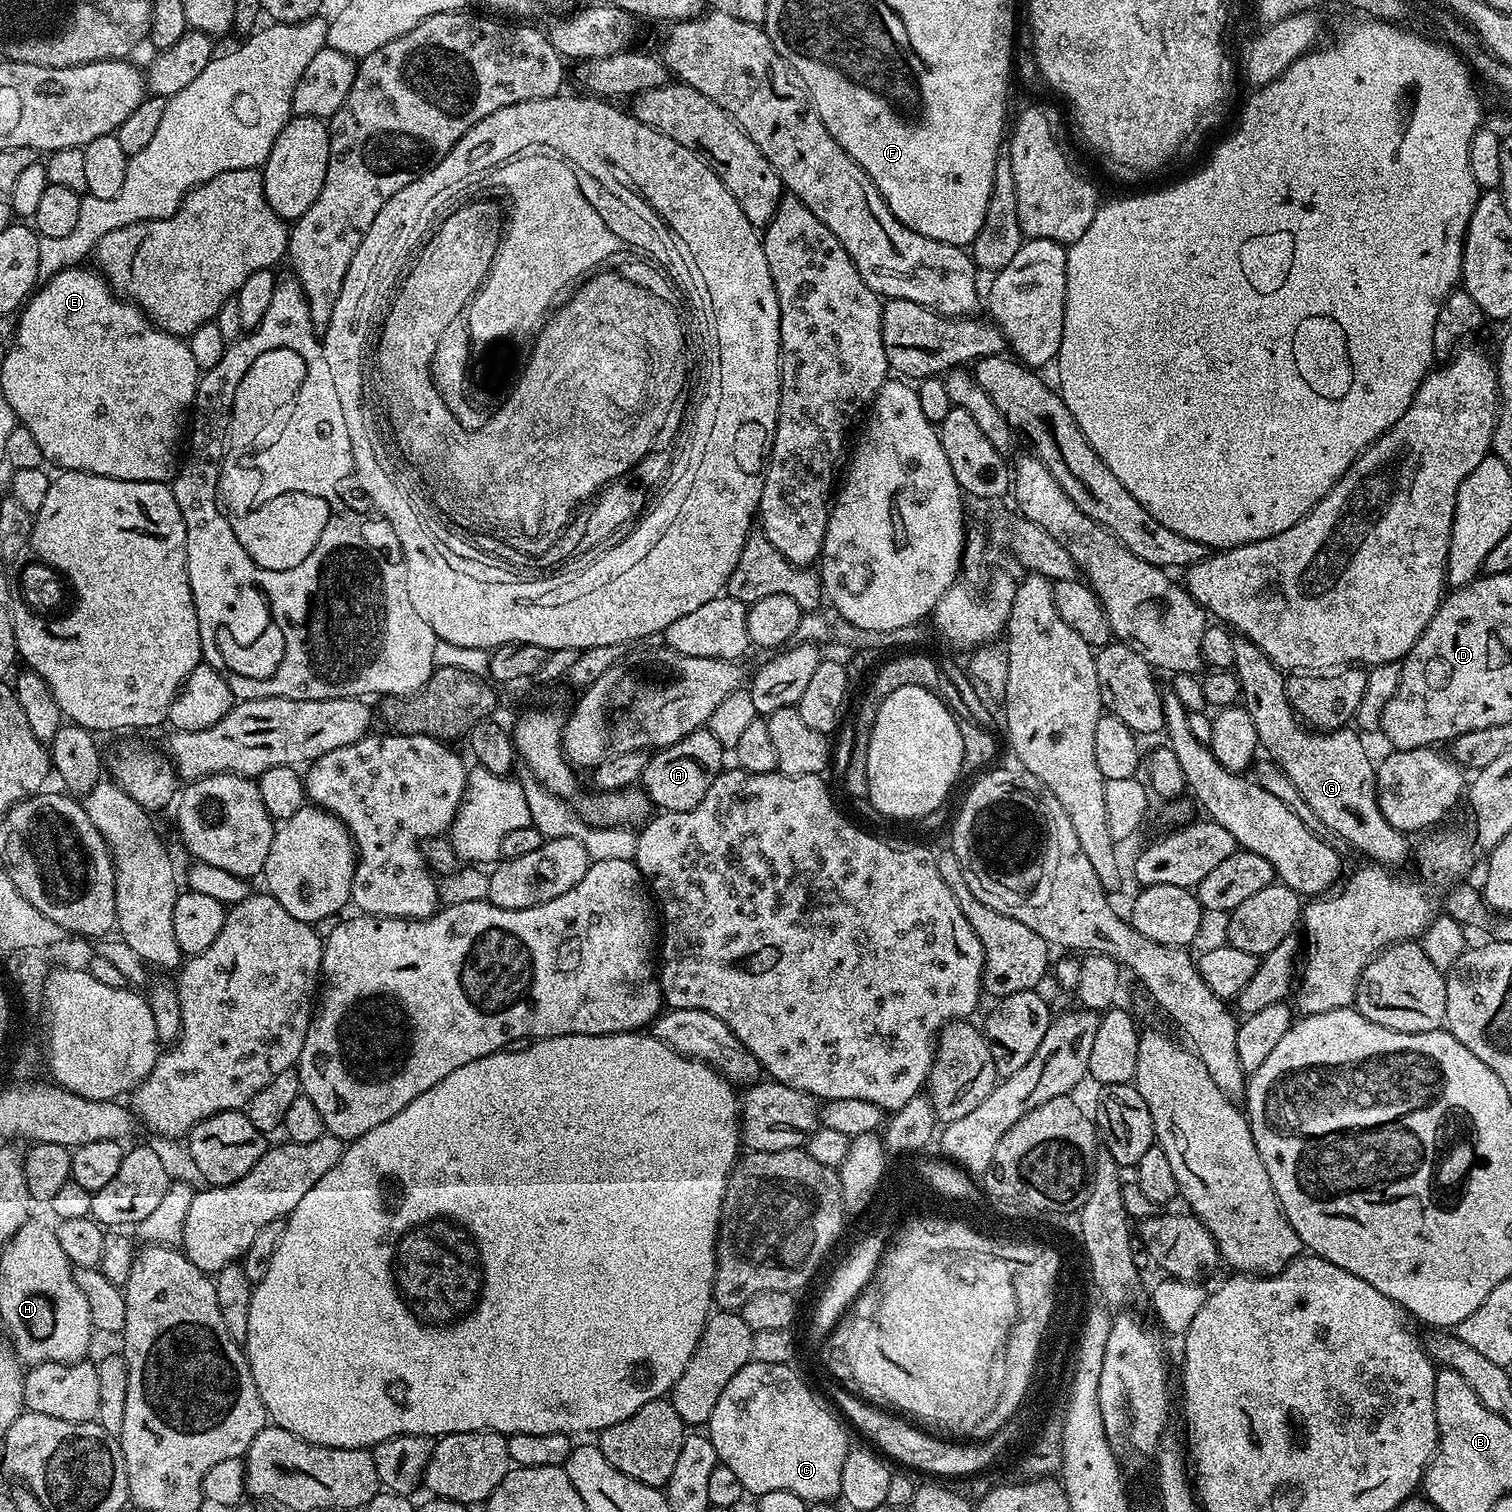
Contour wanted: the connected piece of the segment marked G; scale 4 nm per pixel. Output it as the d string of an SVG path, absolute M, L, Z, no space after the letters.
M1239 634L1233 635L1234 642L1234 662L1232 663L1231 671L1235 673L1237 680L1240 683L1240 698L1242 699L1242 707L1246 710L1246 714L1250 714L1250 719L1254 722L1254 730L1258 730L1258 745L1261 749L1268 751L1267 759L1276 767L1282 769L1290 778L1290 782L1298 790L1298 794L1302 794L1302 798L1306 802L1306 806L1310 806L1310 810L1314 810L1314 814L1318 814L1318 818L1322 818L1322 822L1326 822L1326 826L1330 830L1334 830L1334 834L1339 836L1339 839L1344 844L1348 843L1350 847L1357 848L1364 856L1369 856L1369 861L1375 862L1381 866L1393 866L1392 864L1404 864L1410 860L1410 852L1408 856L1408 840L1409 837L1405 833L1400 832L1394 826L1390 826L1386 822L1386 818L1382 818L1382 810L1376 805L1376 774L1374 771L1374 760L1368 757L1368 752L1364 749L1364 744L1361 733L1353 730L1351 727L1335 728L1332 732L1321 732L1313 730L1311 727L1305 726L1296 711L1292 709L1292 703L1288 700L1288 685L1286 683L1285 673L1276 663L1270 658L1266 658L1266 654L1262 654L1262 650L1254 642L1250 642L1246 637Z

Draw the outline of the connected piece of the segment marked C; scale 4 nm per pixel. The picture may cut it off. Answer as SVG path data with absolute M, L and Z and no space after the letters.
M757 1360L742 1366L714 1405L706 1435L714 1442L717 1461L730 1466L745 1493L758 1497L770 1490L790 1490L809 1502L832 1502L840 1495L849 1429L836 1421L837 1413L827 1403L820 1404L794 1369Z

